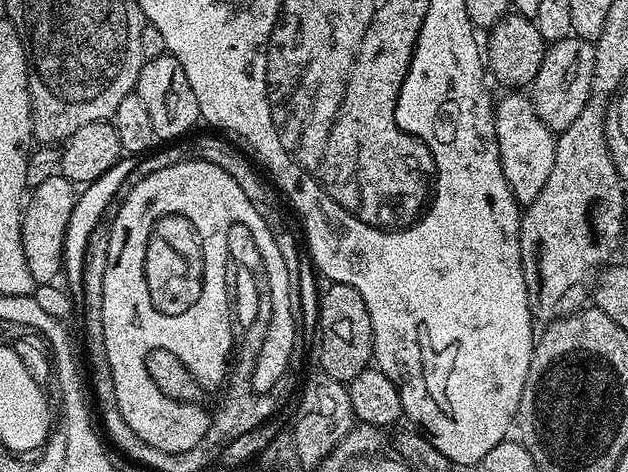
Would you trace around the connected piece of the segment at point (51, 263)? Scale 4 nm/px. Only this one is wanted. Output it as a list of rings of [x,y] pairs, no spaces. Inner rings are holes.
[[[64,176],[44,179],[29,194],[22,211],[22,246],[28,271],[36,283],[50,283],[63,272],[64,237],[76,196],[74,182]]]

